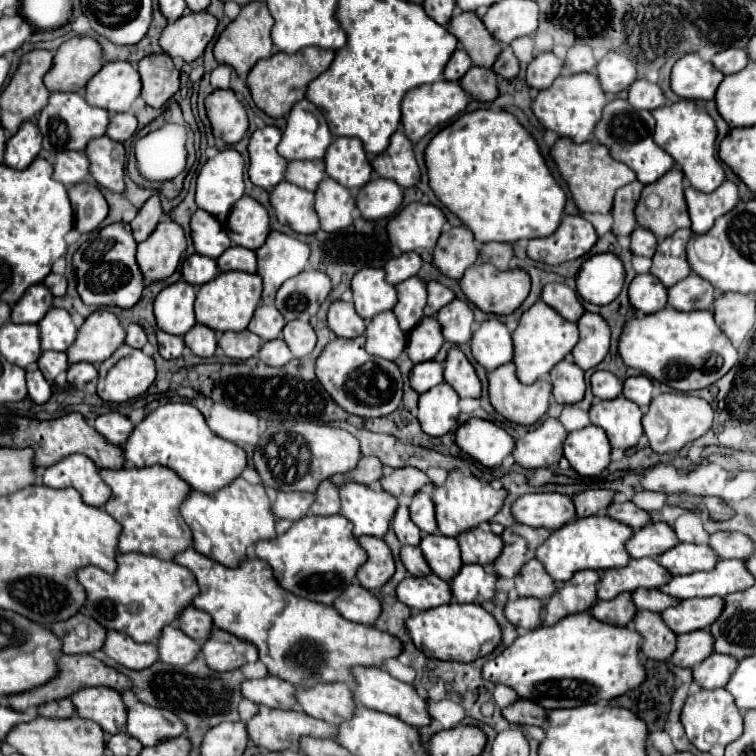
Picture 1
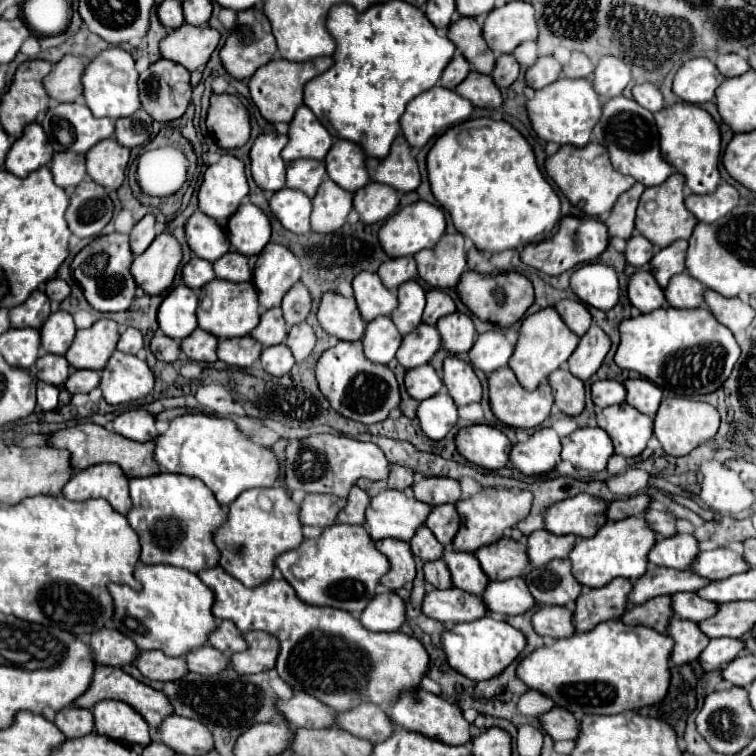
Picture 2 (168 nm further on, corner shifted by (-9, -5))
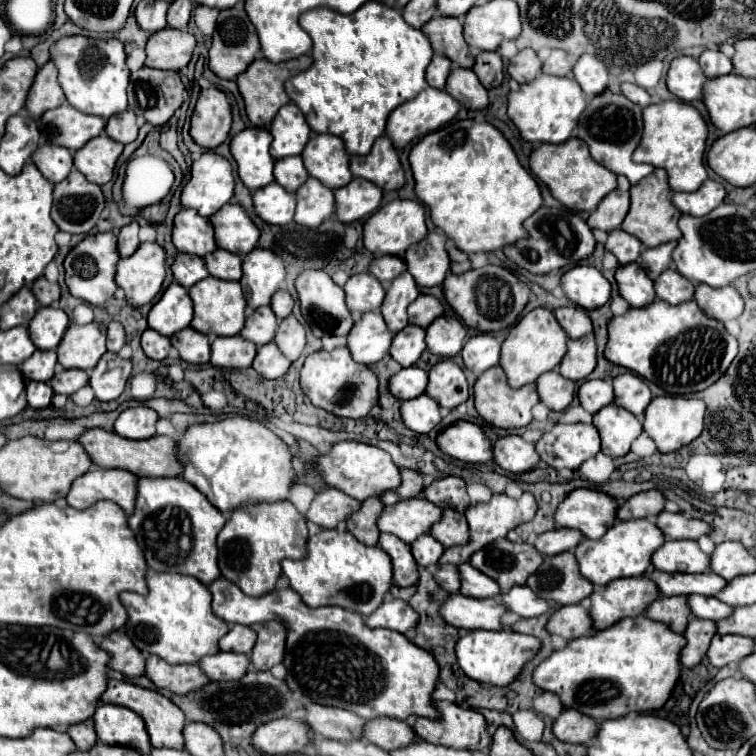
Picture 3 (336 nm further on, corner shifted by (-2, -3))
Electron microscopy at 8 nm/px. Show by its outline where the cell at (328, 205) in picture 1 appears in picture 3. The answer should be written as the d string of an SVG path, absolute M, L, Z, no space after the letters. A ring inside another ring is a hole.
M309 177L303 187L299 187L295 223L303 223L305 227L319 227L335 209L335 197L329 187Z

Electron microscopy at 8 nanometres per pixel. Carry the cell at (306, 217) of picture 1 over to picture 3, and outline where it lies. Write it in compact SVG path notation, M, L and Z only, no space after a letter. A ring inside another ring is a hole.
M269 183L267 187L253 193L253 207L255 213L267 223L291 223L295 213L295 195L285 191L277 183Z

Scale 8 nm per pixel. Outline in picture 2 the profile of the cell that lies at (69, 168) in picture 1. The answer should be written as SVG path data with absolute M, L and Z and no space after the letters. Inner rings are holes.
M56 153L52 159L52 175L54 183L64 189L74 189L78 183L86 179L86 159L78 153Z

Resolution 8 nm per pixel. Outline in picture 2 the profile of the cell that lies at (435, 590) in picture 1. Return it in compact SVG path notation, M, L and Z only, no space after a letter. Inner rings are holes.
M428 589L422 601L422 613L440 623L462 623L474 621L486 615L486 607L478 601L478 595L462 589Z

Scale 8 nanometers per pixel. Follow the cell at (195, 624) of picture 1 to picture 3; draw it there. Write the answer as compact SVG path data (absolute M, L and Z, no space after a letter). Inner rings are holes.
M233 625L231 631L219 641L219 647L221 647L221 651L251 653L255 641L257 641L257 633L255 633L251 627L245 627L245 625Z

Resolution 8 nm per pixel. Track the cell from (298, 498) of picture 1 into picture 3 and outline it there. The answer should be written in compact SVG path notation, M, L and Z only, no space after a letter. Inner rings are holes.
M327 489L317 493L313 499L307 519L313 523L319 523L323 529L335 529L339 521L349 519L355 511L359 511L361 501L349 497L347 493L339 489Z

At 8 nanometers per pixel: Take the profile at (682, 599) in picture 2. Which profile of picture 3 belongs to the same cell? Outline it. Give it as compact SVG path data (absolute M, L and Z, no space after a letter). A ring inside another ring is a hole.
M689 595L691 599L691 611L699 619L711 619L711 621L721 621L727 619L733 613L733 607L727 603L721 603L715 597L705 597L705 595Z

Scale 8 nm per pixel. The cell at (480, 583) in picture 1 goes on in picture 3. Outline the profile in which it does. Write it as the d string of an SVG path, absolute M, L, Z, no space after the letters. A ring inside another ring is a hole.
M527 585L523 587L513 587L509 593L501 595L503 603L507 605L509 611L521 615L521 617L539 617L551 609L551 605L535 595Z

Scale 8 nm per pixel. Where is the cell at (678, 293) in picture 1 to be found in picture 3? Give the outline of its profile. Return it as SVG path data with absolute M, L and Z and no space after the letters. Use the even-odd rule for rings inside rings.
M673 267L663 271L663 275L659 275L659 279L655 279L657 297L671 303L671 305L691 301L693 291L695 291L695 285L689 279L685 279L683 275L679 275Z

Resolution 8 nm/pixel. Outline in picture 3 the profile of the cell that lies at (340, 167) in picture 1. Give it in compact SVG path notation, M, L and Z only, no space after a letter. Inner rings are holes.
M313 133L301 157L307 173L331 189L343 187L351 181L349 155L343 151L343 143L335 135Z

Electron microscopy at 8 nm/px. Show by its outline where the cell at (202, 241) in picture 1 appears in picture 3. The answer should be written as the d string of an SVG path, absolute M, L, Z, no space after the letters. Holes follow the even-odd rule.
M181 209L173 225L173 245L181 253L191 253L205 257L217 249L213 237L213 225L207 217L201 217L193 209Z

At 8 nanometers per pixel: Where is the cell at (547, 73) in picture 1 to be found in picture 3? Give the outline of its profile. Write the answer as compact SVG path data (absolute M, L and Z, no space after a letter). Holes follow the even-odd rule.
M521 49L507 65L507 73L517 83L531 83L541 73L541 59L533 49Z

